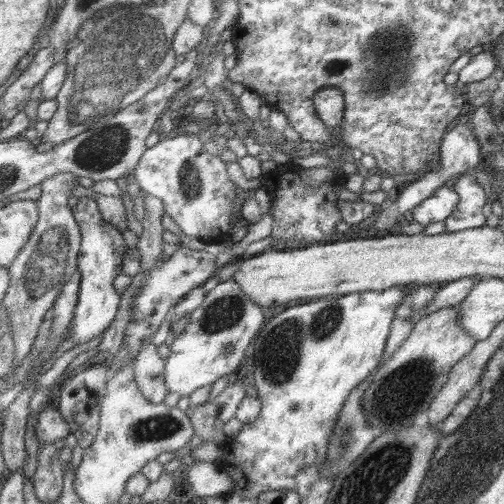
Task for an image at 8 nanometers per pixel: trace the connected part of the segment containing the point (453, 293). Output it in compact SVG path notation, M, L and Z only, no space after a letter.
M468 277L445 283L444 286L442 285L437 289L437 292L433 295L433 299L427 303L423 311L412 310L406 319L407 322L411 322L411 324L414 325L420 318L429 314L429 312L435 312L435 310L445 308L445 306L458 305L461 299L467 296L473 284L475 284L477 280L480 280L480 278L483 277Z

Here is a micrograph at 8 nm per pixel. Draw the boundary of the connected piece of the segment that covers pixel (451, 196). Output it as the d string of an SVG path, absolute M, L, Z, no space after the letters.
M445 185L439 186L411 210L412 220L424 226L431 222L444 221L455 209L457 202L458 196L453 189Z

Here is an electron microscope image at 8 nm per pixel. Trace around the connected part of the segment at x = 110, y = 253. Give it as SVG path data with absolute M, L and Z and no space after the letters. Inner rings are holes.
M79 197L77 201L77 206L72 209L72 216L80 232L80 247L76 258L76 270L80 274L80 284L69 338L73 340L73 347L101 336L113 320L119 306L120 296L113 289L112 283L121 271L123 252L127 248L121 237L122 232L101 219L93 198Z

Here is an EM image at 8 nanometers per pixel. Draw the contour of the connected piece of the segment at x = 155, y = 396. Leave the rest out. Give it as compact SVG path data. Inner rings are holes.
M151 338L139 346L133 366L133 378L143 398L149 403L162 403L168 390L165 386L165 359L157 354Z

